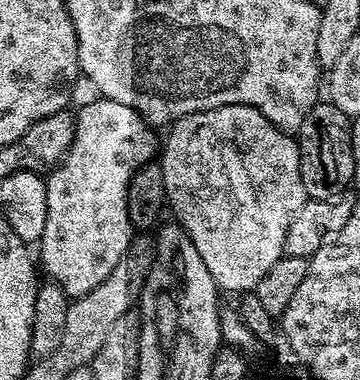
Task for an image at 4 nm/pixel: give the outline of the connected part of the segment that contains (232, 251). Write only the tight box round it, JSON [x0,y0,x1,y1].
[158,106,306,292]

